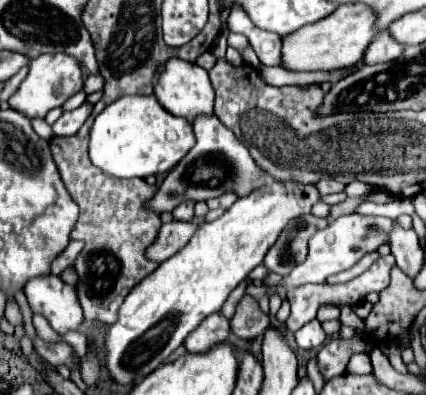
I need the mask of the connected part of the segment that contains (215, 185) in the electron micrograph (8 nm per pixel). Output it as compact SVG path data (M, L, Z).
M197 117L195 125L195 147L165 175L157 193L145 203L145 209L151 213L171 213L183 201L207 201L211 197L221 197L225 193L235 193L237 197L247 197L255 189L267 185L269 175L255 165L253 157L247 153L247 147L229 131L217 117Z

